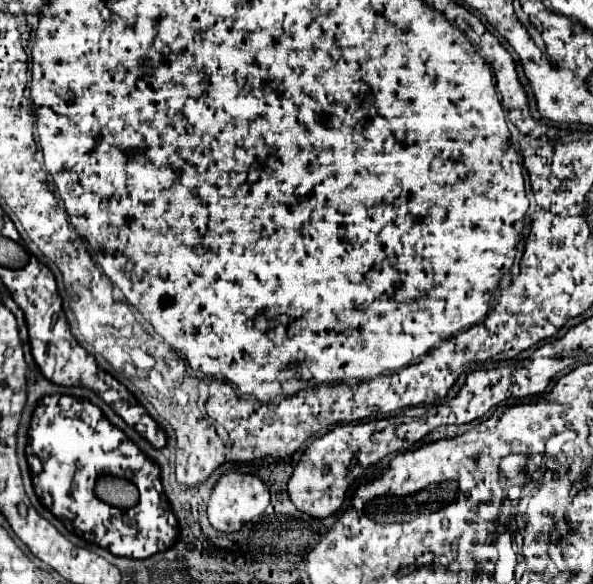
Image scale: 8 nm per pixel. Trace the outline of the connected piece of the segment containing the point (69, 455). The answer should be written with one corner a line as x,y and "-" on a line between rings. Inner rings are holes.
68,395
44,397
38,403
34,417
30,421
26,457
28,457
32,483
34,483
38,499
70,531
80,531
86,541
92,541
92,543
108,549
112,555
132,557
132,559
148,559
160,551
170,549
178,541
178,537
180,537
178,519
170,507
170,501
164,495
158,463
154,459
150,459
148,455
144,455
120,429
110,425
110,421
104,417
104,413
90,401
68,397
-
102,475
128,477
130,481
134,481
134,485
148,485
148,489
146,491
140,489
140,503
136,507
118,509
118,507
106,505
94,493
94,485
96,485
98,477
102,477

